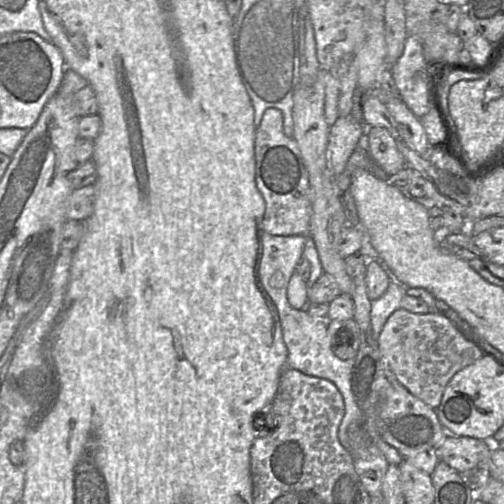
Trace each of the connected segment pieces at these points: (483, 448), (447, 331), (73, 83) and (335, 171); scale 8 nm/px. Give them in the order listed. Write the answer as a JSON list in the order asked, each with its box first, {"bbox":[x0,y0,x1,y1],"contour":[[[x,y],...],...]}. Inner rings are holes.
[{"bbox":[435,437,491,473],"contour":[[[444,437],[435,450],[439,460],[459,473],[487,461],[491,453],[482,439],[471,437]]]},{"bbox":[377,307,481,409],"contour":[[[401,307],[388,317],[377,343],[381,357],[396,379],[433,409],[439,406],[450,379],[481,358],[477,346],[444,315],[412,313]]]},{"bbox":[57,69,98,117],"contour":[[[66,69],[57,94],[70,99],[78,117],[94,115],[98,112],[95,93],[87,80],[71,69]]]},{"bbox":[327,116,364,176],"contour":[[[350,116],[339,117],[329,129],[327,169],[333,176],[341,174],[364,133],[364,123]]]}]

